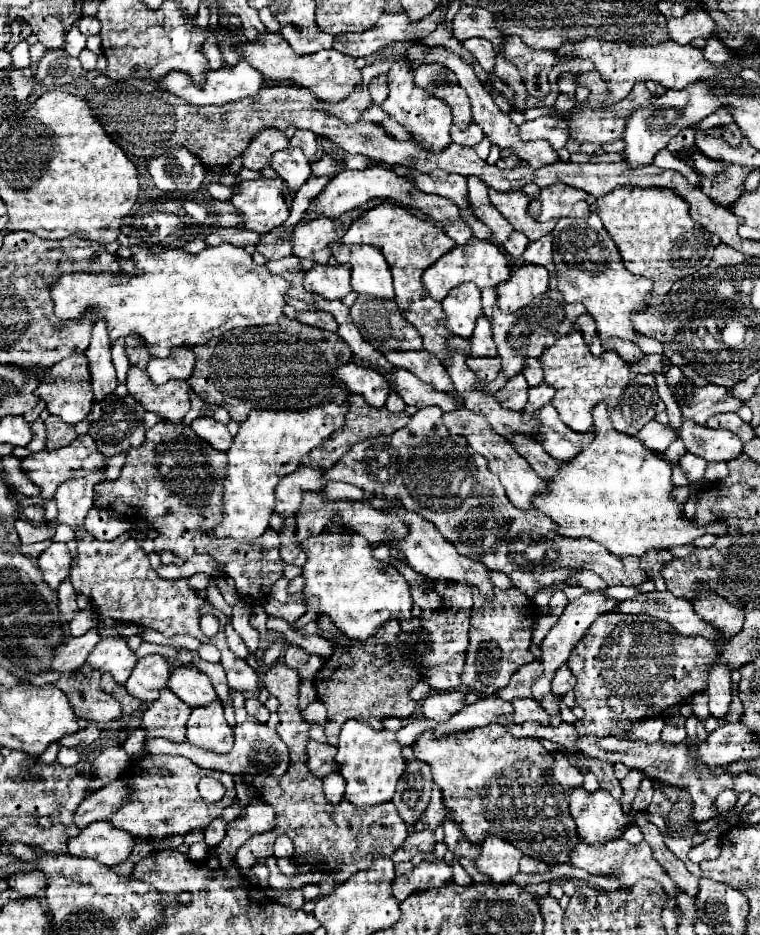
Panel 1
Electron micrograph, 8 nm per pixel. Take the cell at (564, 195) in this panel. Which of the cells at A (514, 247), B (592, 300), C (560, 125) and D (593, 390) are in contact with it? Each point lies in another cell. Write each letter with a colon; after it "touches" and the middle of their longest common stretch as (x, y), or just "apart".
A: apart
B: touches (574, 217)
C: apart
D: apart

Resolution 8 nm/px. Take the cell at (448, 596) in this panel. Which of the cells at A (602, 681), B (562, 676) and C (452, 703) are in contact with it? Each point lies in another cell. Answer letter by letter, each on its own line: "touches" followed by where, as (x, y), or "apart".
A: apart
B: apart
C: touches (446, 690)

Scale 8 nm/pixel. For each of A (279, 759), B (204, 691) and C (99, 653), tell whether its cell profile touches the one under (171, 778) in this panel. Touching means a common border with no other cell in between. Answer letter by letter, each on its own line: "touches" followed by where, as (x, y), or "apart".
A: touches (191, 762)
B: apart
C: apart

